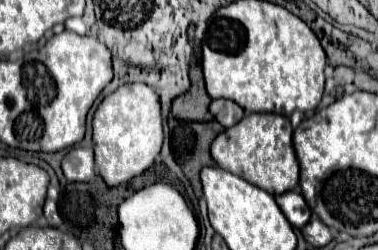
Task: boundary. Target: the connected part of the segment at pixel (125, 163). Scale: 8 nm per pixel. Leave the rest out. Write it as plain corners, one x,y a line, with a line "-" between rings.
136,82
124,84
106,96
92,118
92,138
96,168
108,186
118,186
134,176
140,176
154,164
164,140
160,98
156,90

